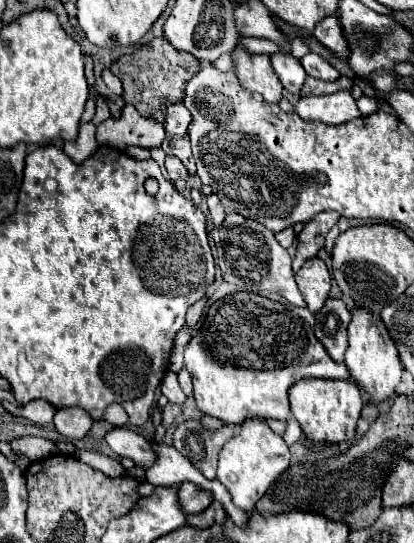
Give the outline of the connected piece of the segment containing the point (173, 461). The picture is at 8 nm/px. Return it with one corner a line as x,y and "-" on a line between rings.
152,442
152,450
156,454
156,460
148,470
145,470
145,480
148,480
150,484
174,486
180,482
194,482
202,490
210,490
214,494
214,500
218,500
218,502
222,502
222,506
226,506
226,512
234,520
234,524
238,524
238,526
248,524
250,514
246,514
244,510
238,510
230,502
230,494
226,494
224,486
218,480
208,480
198,470
194,470
194,466
188,462
188,458
178,454
178,450
174,450
174,446

